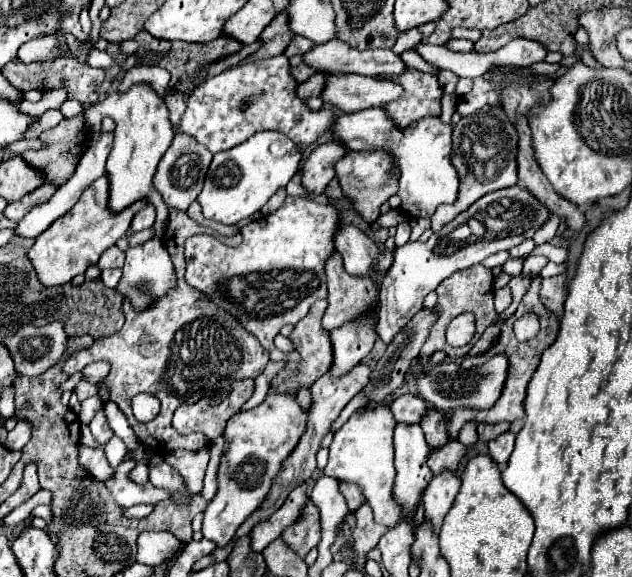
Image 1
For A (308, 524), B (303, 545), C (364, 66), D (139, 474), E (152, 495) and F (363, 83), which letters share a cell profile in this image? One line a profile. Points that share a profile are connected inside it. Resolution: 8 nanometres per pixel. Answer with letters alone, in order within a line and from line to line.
A B
C
D
E
F

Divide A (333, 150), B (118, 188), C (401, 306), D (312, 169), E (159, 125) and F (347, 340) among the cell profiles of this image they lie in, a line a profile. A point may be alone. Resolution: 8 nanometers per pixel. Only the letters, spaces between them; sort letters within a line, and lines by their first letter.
A D
B E
C
F

